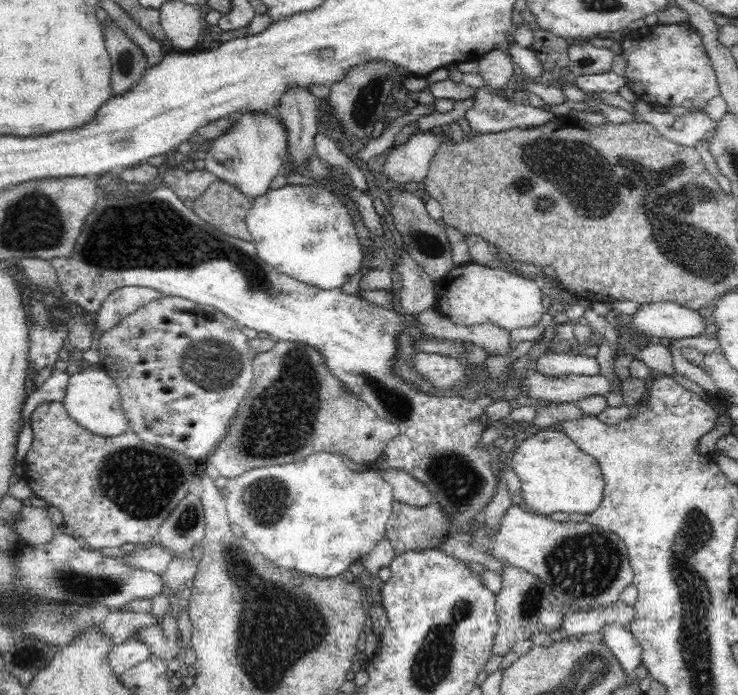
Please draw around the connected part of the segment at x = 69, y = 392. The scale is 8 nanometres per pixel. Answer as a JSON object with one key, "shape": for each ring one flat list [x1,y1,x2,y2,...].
{"shape":[[99,367,86,368,69,377,63,406,67,414,90,433,104,438,114,438,115,435,131,432,126,414,120,405,119,386,107,372,102,371]]}

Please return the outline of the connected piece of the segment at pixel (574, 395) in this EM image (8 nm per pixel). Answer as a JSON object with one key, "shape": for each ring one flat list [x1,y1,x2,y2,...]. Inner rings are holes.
{"shape":[[536,370,527,372,522,388,529,398,550,400,551,403,573,404,590,396,602,396,607,399,615,391,610,381,598,374,592,376,563,375,554,378,545,376]]}

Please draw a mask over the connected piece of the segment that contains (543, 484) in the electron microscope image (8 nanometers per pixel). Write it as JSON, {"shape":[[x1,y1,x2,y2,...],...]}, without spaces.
{"shape":[[540,430,507,453,507,467,511,468,521,483,520,496,526,506,540,515,554,512,590,514,601,505,604,481,596,460,578,448,563,432]]}

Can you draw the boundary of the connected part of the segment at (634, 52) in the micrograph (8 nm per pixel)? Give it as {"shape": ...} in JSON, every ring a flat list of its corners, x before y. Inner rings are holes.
{"shape":[[689,22,630,30,621,47,628,63,624,80,637,100,651,106,683,106,703,110,712,98,721,96,712,60,701,35]]}

